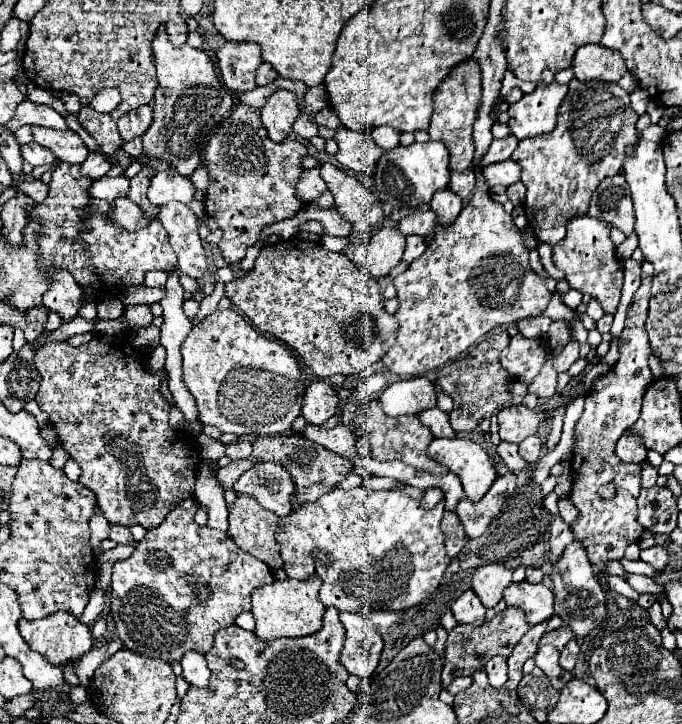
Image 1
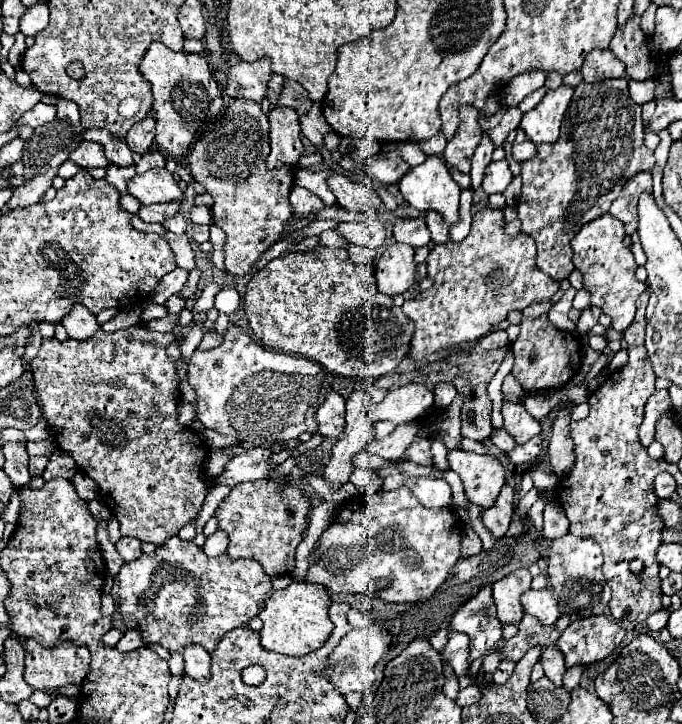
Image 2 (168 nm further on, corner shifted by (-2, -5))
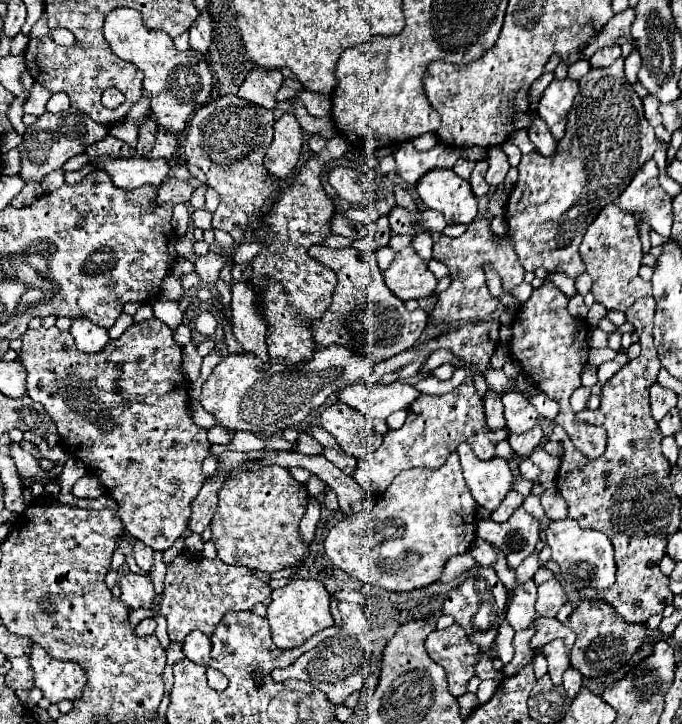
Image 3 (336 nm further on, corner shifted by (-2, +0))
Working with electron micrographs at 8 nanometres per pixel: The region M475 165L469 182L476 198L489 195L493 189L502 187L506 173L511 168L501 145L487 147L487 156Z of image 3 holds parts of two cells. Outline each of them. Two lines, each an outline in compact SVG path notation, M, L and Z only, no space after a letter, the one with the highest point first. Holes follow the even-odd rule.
M501 145L487 147L487 161L489 164L488 172L486 172L485 181L491 186L492 190L502 187L502 183L509 172L511 165L508 157L502 151Z
M487 158L481 159L481 161L476 162L476 166L470 175L470 185L471 191L474 192L476 198L480 198L484 195L489 195L492 192L492 188L485 181L486 172L488 172L489 164Z

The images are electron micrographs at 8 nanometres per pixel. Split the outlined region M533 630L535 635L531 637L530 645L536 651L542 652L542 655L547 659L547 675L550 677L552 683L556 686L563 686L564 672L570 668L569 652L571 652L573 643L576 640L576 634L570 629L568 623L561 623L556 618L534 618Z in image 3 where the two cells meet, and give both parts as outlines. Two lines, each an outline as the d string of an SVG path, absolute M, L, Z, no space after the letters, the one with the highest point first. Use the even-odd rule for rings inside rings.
M534 618L533 630L535 635L531 637L530 645L536 651L540 651L546 643L555 640L563 640L566 644L567 652L571 652L573 643L576 640L576 634L570 629L568 623L561 623L556 618Z
M563 640L550 641L540 650L547 659L547 675L556 686L563 686L564 672L570 668L569 654Z

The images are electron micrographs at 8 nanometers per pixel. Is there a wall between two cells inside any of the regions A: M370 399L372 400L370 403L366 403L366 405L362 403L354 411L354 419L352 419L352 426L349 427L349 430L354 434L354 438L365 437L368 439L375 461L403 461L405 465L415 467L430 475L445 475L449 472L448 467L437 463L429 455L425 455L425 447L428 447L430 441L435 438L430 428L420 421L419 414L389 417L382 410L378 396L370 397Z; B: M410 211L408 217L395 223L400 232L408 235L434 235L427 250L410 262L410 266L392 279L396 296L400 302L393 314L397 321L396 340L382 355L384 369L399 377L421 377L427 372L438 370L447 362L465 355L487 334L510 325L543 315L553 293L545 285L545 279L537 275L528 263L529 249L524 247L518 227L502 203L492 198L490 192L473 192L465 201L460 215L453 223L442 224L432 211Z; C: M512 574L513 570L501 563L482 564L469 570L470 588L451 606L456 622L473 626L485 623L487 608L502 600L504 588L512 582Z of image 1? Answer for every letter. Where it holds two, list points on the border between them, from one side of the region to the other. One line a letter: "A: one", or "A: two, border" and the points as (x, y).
A: one
B: one
C: two, border (470, 586), (478, 596), (479, 601), (486, 608)

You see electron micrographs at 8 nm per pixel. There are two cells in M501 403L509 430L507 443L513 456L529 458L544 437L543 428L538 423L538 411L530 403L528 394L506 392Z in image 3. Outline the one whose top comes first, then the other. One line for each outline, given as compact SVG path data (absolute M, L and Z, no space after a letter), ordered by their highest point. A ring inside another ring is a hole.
M506 392L501 398L509 433L526 433L539 421L539 413L530 403L528 394Z
M537 423L530 431L526 431L526 433L509 433L507 443L512 448L514 457L529 458L531 453L536 448L539 448L542 443L542 437L544 437L543 428Z

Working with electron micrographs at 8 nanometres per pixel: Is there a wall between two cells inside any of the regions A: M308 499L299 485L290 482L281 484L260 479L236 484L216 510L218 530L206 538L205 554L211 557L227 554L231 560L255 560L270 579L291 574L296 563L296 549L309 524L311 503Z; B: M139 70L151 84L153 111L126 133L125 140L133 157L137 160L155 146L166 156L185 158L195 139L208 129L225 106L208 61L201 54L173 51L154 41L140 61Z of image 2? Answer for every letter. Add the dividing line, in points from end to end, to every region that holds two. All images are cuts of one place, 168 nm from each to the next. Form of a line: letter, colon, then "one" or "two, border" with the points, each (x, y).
A: two, border (218, 530), (220, 529), (226, 535), (225, 553)
B: two, border (153, 113), (155, 119), (154, 145)

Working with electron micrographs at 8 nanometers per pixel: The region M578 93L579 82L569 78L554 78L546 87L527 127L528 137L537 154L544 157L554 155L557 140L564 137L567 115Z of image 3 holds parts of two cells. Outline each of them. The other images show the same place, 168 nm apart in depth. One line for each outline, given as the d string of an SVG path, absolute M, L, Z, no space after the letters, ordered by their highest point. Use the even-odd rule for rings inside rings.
M554 78L542 93L535 111L556 140L562 140L564 137L567 115L578 93L579 82L569 78Z
M535 110L531 113L531 123L527 127L527 132L537 154L544 157L554 155L557 150L557 140L551 135L548 126L540 119Z

